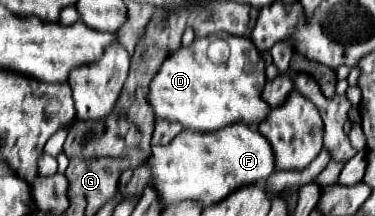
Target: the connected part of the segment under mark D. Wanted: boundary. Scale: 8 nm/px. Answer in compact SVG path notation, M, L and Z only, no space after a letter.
M216 33L194 39L190 47L180 47L174 51L160 67L156 77L150 83L150 103L154 107L156 119L168 119L180 123L184 129L198 129L202 133L218 131L226 125L244 123L250 127L258 127L268 115L270 105L262 99L262 89L266 85L264 61L258 49L250 43L248 37L238 37L230 33Z

